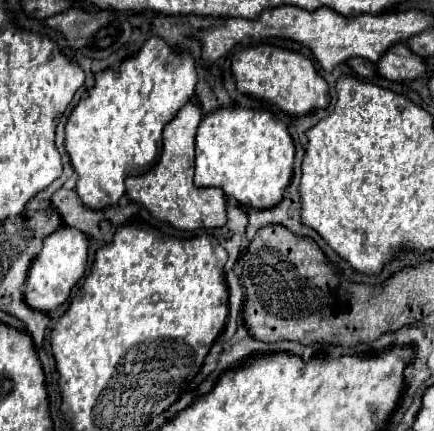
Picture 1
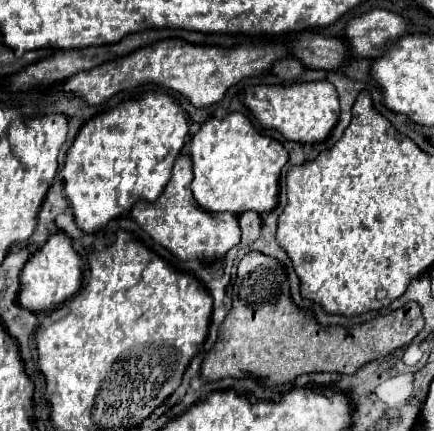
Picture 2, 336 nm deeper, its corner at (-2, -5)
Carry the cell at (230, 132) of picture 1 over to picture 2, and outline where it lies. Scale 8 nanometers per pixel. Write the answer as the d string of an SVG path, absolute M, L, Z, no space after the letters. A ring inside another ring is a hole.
M229 113L223 119L207 119L199 131L191 139L191 159L193 159L193 173L195 179L191 183L191 191L195 201L207 211L229 211L241 215L245 211L255 211L259 215L269 213L277 205L277 191L279 191L279 175L287 163L285 147L269 137L261 135L253 123L241 113Z

